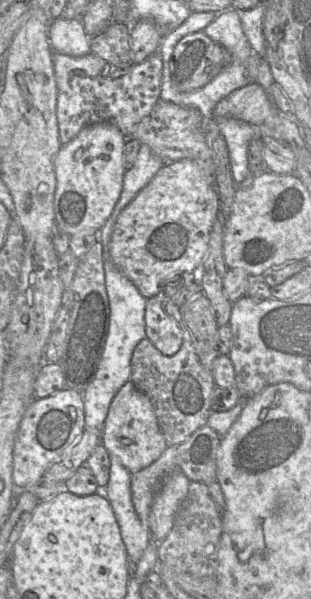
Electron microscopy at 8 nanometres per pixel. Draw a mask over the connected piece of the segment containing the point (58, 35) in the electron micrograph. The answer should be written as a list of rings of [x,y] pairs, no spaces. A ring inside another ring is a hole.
[[[82,17],[52,19],[49,24],[49,41],[52,50],[72,57],[91,53],[90,37],[85,33]]]

